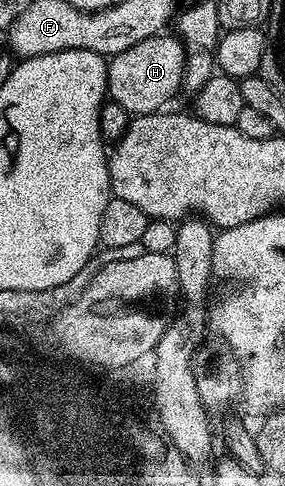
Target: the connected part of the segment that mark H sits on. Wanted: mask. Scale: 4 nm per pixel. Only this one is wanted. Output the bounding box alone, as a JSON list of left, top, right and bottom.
[107,34,186,116]

